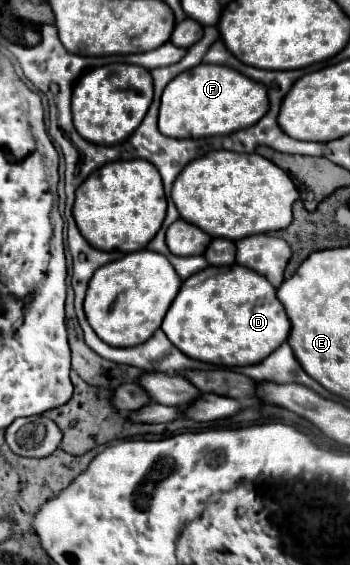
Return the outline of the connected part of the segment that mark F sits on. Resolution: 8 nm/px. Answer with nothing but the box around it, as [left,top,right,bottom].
[158,64,268,138]

